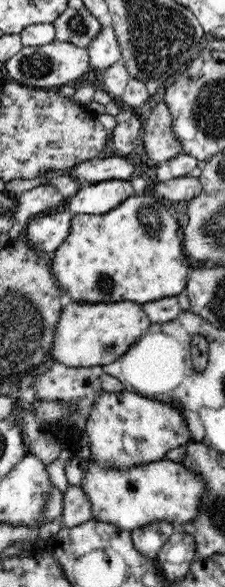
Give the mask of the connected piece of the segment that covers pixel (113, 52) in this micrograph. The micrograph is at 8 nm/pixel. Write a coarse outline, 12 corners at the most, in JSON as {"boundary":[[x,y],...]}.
{"boundary":[[102,25],[86,49],[101,73],[122,61],[112,25]]}

